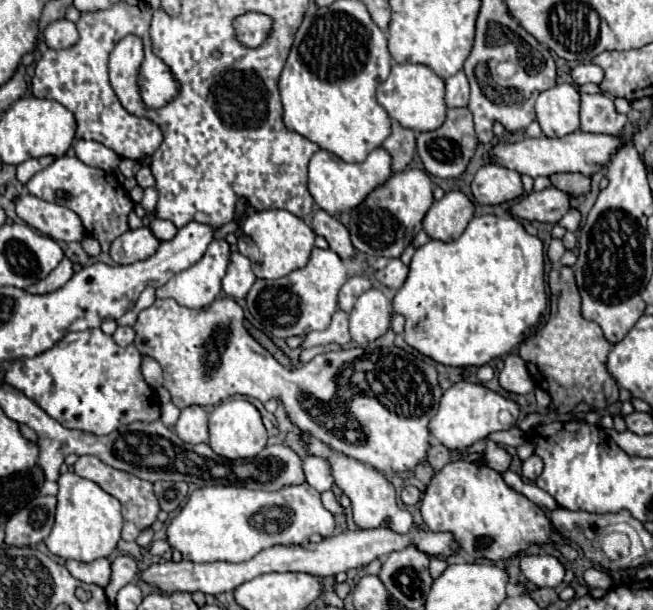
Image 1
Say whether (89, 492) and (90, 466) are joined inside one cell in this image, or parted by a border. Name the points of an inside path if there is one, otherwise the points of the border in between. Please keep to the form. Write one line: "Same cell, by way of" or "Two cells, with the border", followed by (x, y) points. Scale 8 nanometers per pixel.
Two cells, with the border (74, 472), (76, 475), (84, 477), (84, 479), (93, 481), (121, 503), (123, 515), (121, 538)

